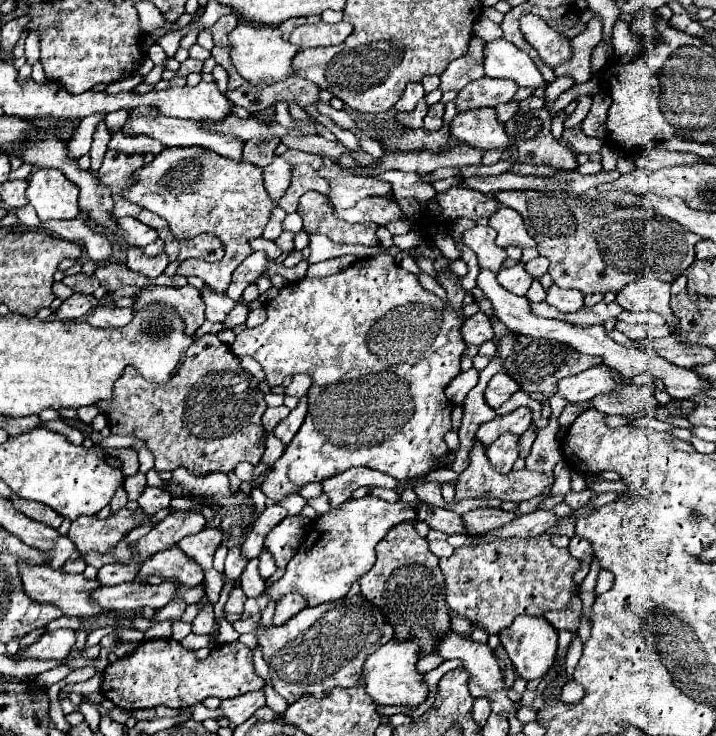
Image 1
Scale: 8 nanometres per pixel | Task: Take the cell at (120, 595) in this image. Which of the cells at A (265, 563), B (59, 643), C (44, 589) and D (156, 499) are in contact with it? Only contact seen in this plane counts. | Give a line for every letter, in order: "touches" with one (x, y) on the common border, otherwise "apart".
A: apart
B: apart
C: touches (94, 602)
D: apart

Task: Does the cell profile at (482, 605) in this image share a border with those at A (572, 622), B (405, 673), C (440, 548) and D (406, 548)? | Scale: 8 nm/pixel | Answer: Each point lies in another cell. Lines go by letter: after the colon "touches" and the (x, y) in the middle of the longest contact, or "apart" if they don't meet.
A: touches (561, 609)
B: apart
C: touches (448, 556)
D: touches (445, 586)

